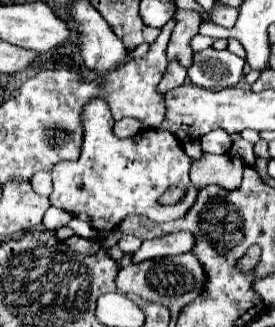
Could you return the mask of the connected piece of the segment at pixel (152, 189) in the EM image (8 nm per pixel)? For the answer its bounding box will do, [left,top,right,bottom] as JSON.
[50,98,196,232]

